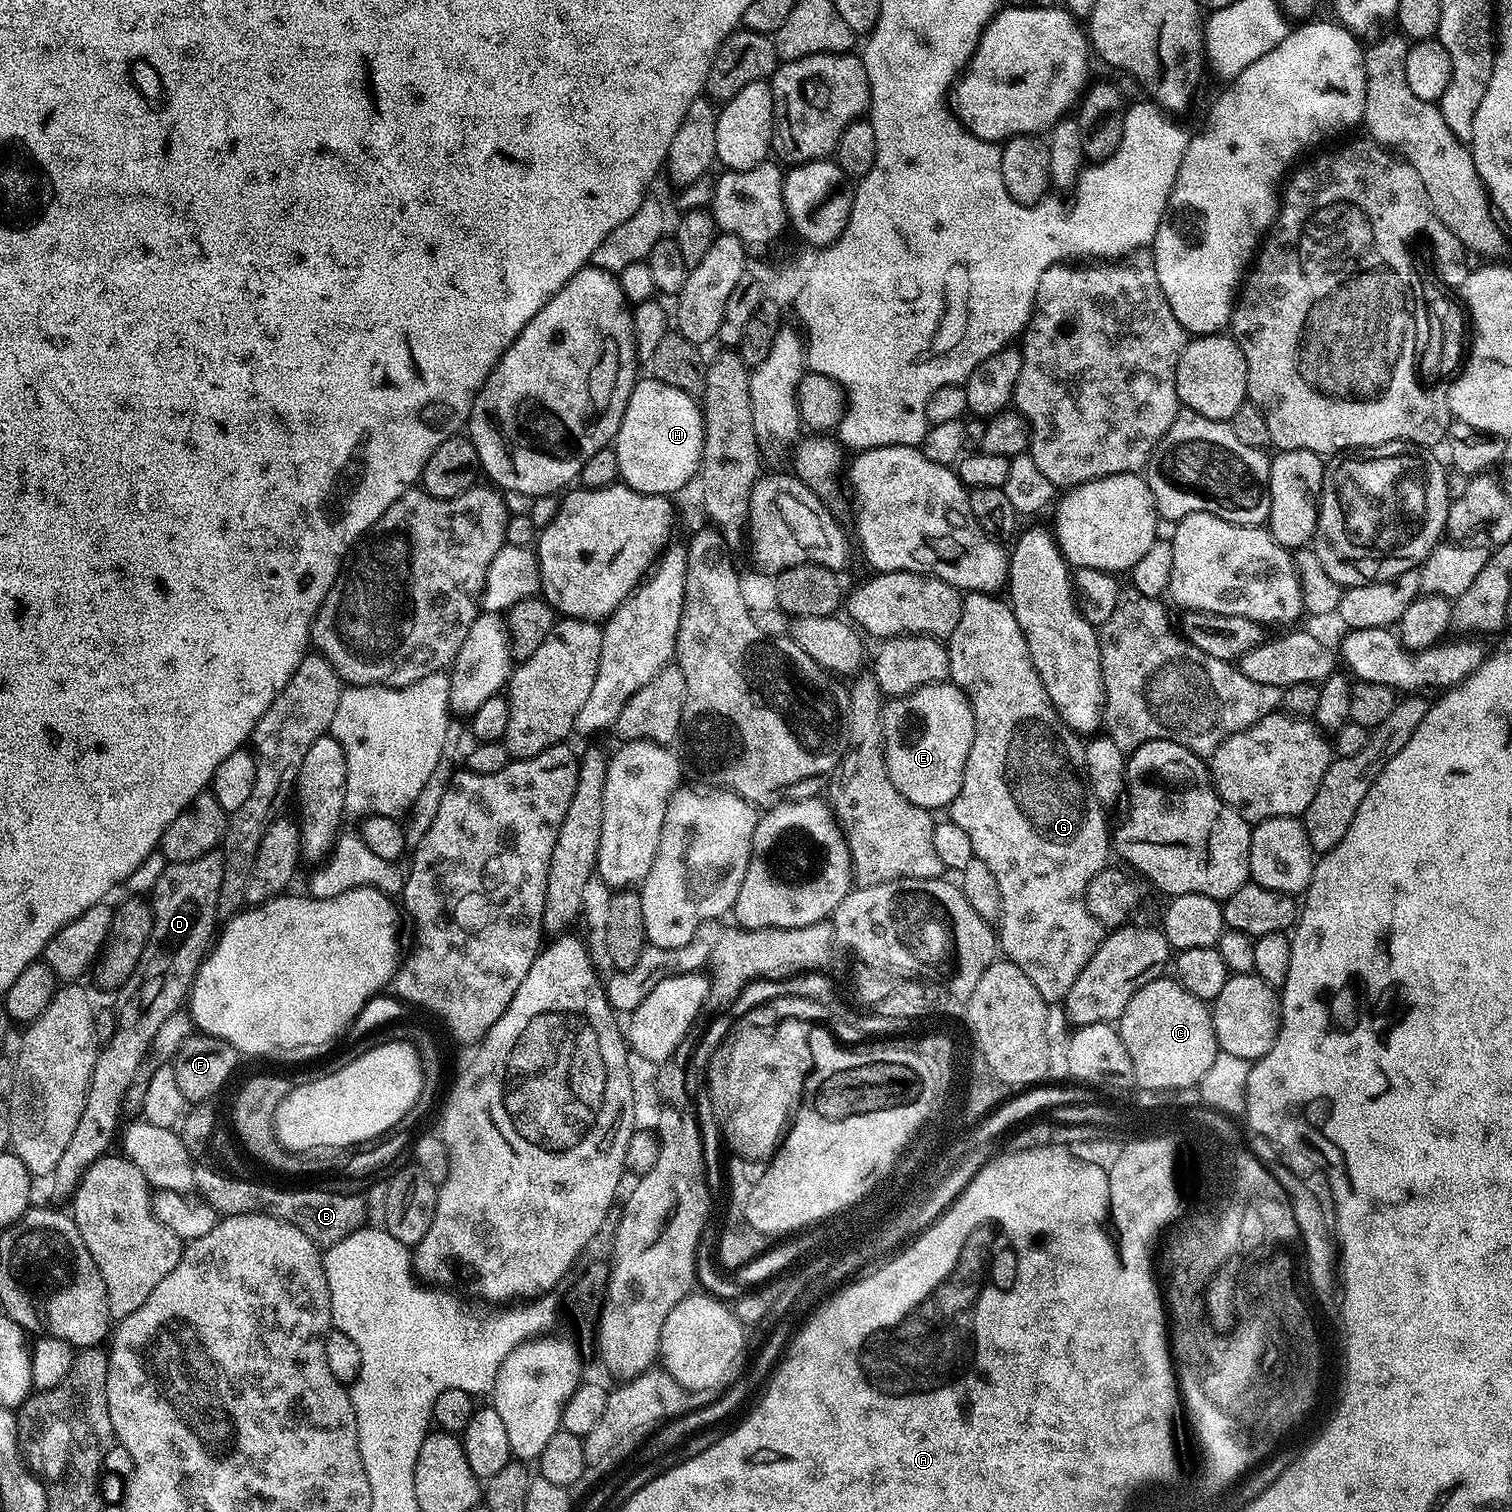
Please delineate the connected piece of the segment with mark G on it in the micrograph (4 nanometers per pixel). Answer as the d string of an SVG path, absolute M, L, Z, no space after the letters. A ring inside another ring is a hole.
M968 592L960 606L958 626L954 626L954 634L946 641L951 683L967 694L976 723L974 746L970 746L970 758L966 758L966 770L962 774L962 790L958 790L950 805L950 819L958 826L962 826L966 838L970 838L973 857L990 866L990 871L998 882L998 890L1002 890L1002 910L998 921L999 951L1010 962L1014 962L1014 966L1018 966L1018 970L1022 970L1022 974L1026 974L1030 982L1034 982L1038 994L1042 994L1045 1002L1063 1001L1070 986L1078 982L1078 974L1082 974L1086 962L1094 958L1098 946L1106 935L1105 928L1096 921L1094 914L1090 914L1086 905L1086 886L1090 886L1094 874L1098 874L1109 863L1110 824L1108 828L1107 822L1104 821L1105 805L1101 804L1100 799L1092 793L1081 737L1068 728L1066 722L1062 722L1058 710L1050 702L1050 694L1046 694L1046 686L1042 686L1042 678L1038 678L1038 670L1034 670L1034 662L1030 658L1030 650L1022 634L1022 626L1018 626L1018 618L1014 618L1011 603L1004 598L999 600L998 597L999 595L991 592Z

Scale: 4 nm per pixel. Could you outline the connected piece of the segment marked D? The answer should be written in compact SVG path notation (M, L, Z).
M213 850L193 861L168 863L162 870L162 878L158 878L153 886L150 903L154 926L150 930L150 942L146 942L146 950L142 950L142 958L138 958L138 966L134 966L128 981L118 989L120 997L114 1003L114 1038L110 1038L96 1053L94 1074L90 1078L82 1118L78 1118L74 1138L70 1138L54 1173L58 1187L75 1189L90 1165L111 1149L108 1147L115 1136L117 1139L124 1099L144 1059L149 1059L154 1036L170 1014L181 1011L192 991L192 980L213 943L218 928L216 907L223 873L223 851Z

